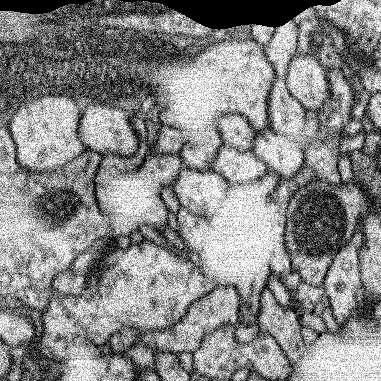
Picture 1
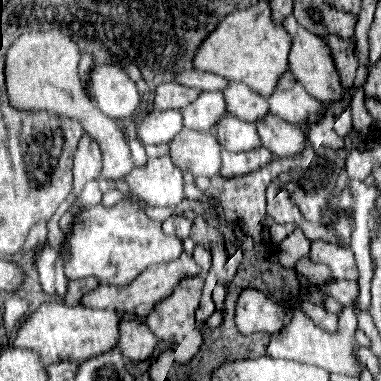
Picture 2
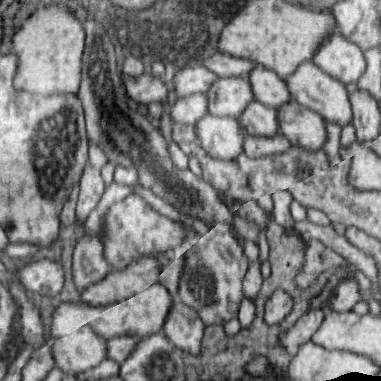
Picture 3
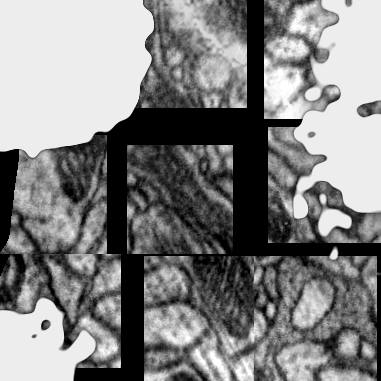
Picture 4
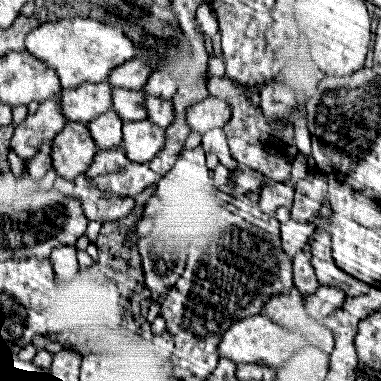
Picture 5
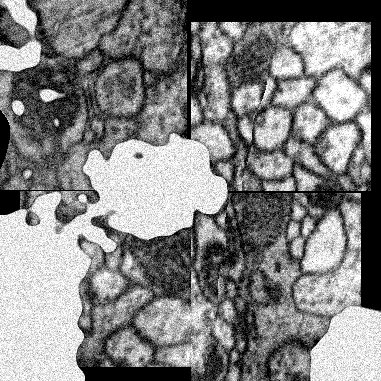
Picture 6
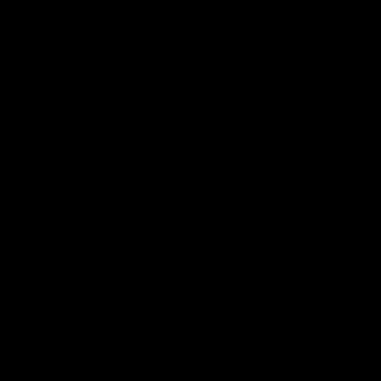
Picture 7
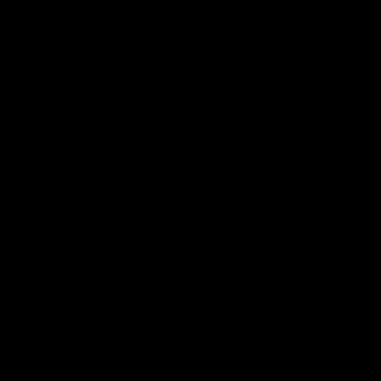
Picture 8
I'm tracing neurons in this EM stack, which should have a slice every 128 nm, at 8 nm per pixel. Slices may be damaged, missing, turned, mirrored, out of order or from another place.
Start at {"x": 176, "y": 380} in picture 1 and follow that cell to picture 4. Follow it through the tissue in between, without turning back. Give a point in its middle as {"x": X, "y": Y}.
{"x": 206, "y": 357}

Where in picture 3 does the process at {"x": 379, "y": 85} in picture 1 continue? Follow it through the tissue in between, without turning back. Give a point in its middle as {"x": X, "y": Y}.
{"x": 360, "y": 19}

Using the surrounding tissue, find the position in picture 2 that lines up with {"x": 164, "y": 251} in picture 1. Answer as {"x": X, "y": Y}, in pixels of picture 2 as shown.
{"x": 137, "y": 208}

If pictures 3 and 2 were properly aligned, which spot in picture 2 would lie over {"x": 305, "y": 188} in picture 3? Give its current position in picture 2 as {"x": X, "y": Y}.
{"x": 287, "y": 199}

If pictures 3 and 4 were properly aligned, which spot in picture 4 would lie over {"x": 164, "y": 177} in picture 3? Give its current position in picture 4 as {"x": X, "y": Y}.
{"x": 183, "y": 193}

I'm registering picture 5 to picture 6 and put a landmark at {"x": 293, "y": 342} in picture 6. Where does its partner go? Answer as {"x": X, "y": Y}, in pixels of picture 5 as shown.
{"x": 87, "y": 370}

